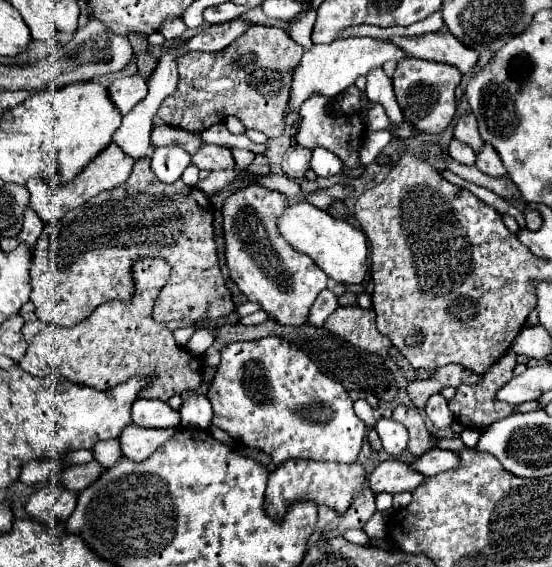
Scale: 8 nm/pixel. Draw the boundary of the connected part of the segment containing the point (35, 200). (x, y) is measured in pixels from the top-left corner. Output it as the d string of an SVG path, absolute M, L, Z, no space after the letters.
M109 144L75 180L71 182L65 182L61 188L51 188L49 184L45 184L43 178L33 178L29 180L27 184L27 190L29 190L29 208L41 218L43 224L55 224L57 220L61 220L69 210L85 204L89 198L101 194L101 192L107 192L107 190L113 190L117 186L121 186L127 178L129 178L129 172L133 168L133 160L129 160L129 156L125 156L121 152L121 148L117 148L117 144Z

